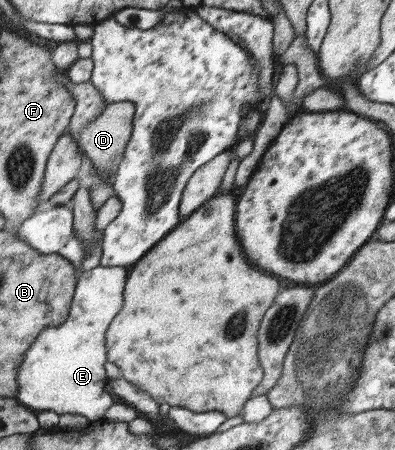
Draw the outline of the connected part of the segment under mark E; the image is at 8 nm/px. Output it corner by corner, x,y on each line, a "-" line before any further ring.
99,266
89,271
83,271
73,294
70,312
63,324
49,325
39,332
35,341
29,345
23,361
16,370
16,399
35,413
51,410
61,414
77,414
88,418
92,423
104,418
106,410
113,404
113,396
105,390
109,383
106,376
107,345
105,336
108,326
115,316
123,309
123,287
126,284
130,268

